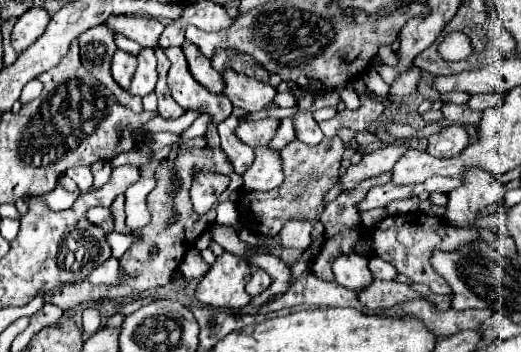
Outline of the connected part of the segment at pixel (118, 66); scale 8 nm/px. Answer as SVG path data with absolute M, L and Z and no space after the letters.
M116 50L114 58L112 58L112 76L118 82L118 86L128 90L134 70L136 70L136 56L128 54L124 50Z

